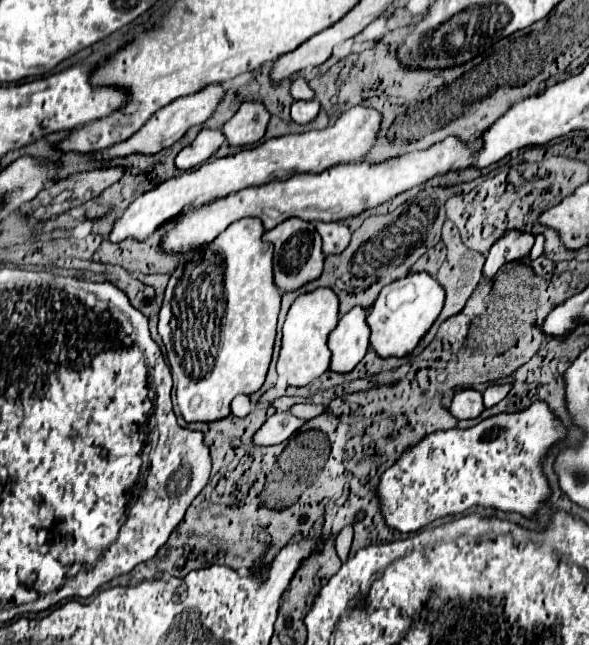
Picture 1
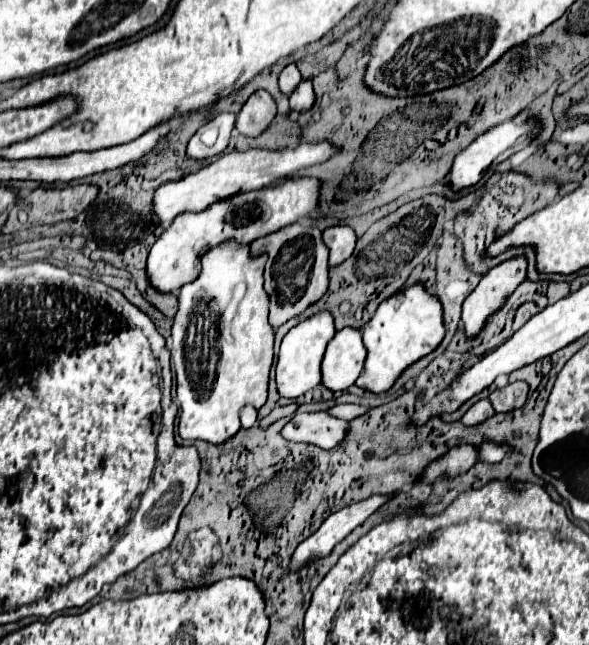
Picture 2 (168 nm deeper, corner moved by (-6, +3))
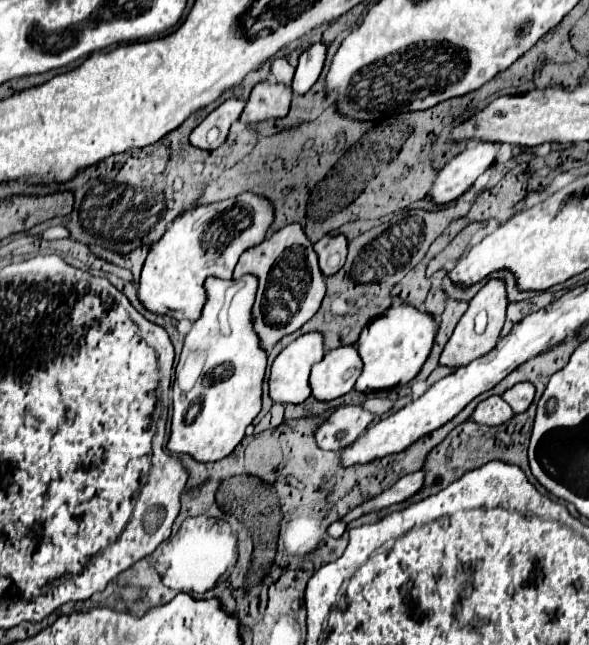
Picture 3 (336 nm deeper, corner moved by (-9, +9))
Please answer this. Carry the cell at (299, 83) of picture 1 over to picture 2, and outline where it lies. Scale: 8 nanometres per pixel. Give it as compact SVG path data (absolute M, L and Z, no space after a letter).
M294 63L284 67L284 71L280 73L280 89L282 89L282 93L290 95L296 89L296 85L300 85L302 79L304 77L302 77L302 73L298 71L298 67Z

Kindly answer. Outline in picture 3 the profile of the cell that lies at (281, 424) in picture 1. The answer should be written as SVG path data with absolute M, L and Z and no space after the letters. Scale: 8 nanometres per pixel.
M363 405L341 407L317 429L317 445L323 451L339 451L341 447L353 443L373 419L375 415L363 409Z

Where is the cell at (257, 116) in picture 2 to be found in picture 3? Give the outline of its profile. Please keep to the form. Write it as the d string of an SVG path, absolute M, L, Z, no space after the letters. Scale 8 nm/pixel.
M271 81L257 83L241 113L241 123L253 125L265 119L285 117L289 113L291 97L293 91L285 83L271 83Z

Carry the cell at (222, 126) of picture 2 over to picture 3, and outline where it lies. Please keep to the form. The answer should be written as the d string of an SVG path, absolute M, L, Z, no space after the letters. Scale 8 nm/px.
M227 99L225 103L221 103L217 109L213 109L189 135L189 141L199 147L199 149L217 149L227 133L233 121L239 119L241 111L245 107L243 99Z

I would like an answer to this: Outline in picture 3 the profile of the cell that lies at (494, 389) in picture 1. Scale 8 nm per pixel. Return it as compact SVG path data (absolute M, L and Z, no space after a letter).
M519 383L519 385L511 387L509 391L505 391L501 397L511 405L511 409L515 413L523 413L529 409L533 395L535 395L535 387L531 383Z

